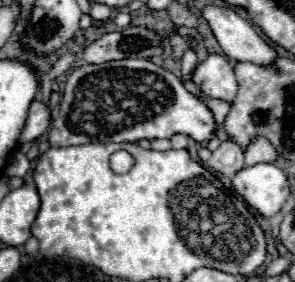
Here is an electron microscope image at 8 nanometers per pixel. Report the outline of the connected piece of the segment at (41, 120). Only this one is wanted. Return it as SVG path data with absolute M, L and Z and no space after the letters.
M36 98L30 104L26 124L20 132L20 144L26 144L26 142L40 138L44 134L44 130L48 128L48 124L50 124L50 108L46 104L42 104L40 98Z

